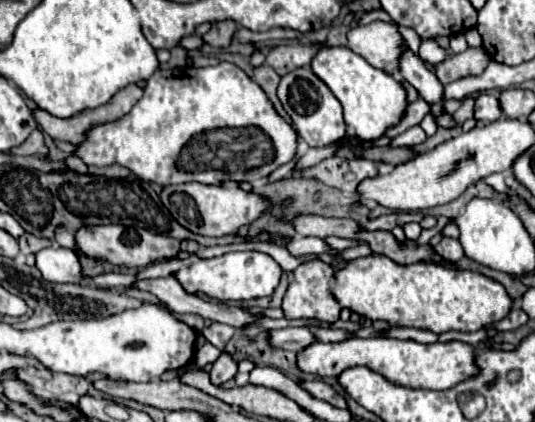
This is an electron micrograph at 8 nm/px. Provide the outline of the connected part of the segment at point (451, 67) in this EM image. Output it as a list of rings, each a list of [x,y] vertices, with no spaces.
[[[468,48],[466,52],[452,54],[446,62],[438,64],[436,76],[442,84],[448,84],[448,82],[454,82],[464,76],[482,74],[486,70],[488,62],[490,62],[490,56],[486,54],[484,48]]]

